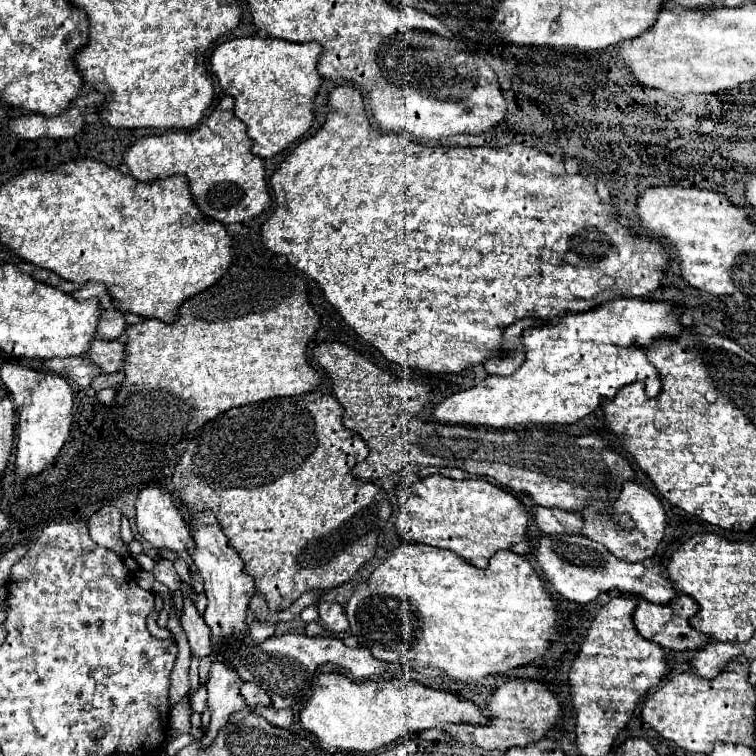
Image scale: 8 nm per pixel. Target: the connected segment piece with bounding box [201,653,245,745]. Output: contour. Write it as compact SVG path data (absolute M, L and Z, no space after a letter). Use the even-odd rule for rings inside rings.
M219 653L211 655L213 665L209 671L209 679L207 679L207 689L209 689L209 709L211 709L211 723L205 729L205 735L201 739L201 743L211 743L219 729L227 725L229 715L243 709L245 701L239 695L241 689L241 679L235 671L231 671L227 667L225 661L219 661Z

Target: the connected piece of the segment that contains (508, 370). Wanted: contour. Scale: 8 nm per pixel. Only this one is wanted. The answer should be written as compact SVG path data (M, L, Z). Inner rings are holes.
M517 351L511 357L497 357L497 359L487 359L483 363L483 369L487 375L511 375L515 369L521 367L525 361L525 353Z

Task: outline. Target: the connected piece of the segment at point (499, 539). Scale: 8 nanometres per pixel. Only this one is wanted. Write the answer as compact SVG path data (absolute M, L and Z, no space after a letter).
M431 475L425 479L415 481L411 487L399 489L399 497L401 497L401 515L397 521L397 531L399 535L403 535L405 539L417 541L417 543L427 543L433 547L441 547L441 549L451 549L453 553L457 553L459 557L463 557L465 561L469 561L471 565L485 569L489 565L489 559L495 551L501 549L511 549L517 551L521 555L531 553L533 543L529 539L529 513L525 509L525 505L513 497L509 491L485 481L485 479L449 479L443 475Z

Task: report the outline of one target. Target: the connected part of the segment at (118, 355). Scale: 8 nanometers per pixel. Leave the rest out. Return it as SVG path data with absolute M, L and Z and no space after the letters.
M97 337L97 339L93 339L91 349L85 357L95 361L105 373L119 371L123 367L123 361L125 361L125 343L119 339L109 341L109 339Z

